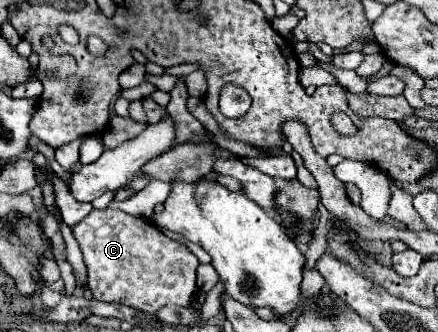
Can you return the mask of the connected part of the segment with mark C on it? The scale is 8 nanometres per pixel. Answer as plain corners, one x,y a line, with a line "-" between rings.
92,209
80,223
72,227
74,239
78,241
84,263
88,267
88,281
90,291
100,301
116,301
134,309
144,309
146,313
156,313
156,309
162,309
166,305
180,305
188,307
198,291
196,285
196,267
198,257
182,243
168,239
158,227
144,217
132,217
124,211
114,209

